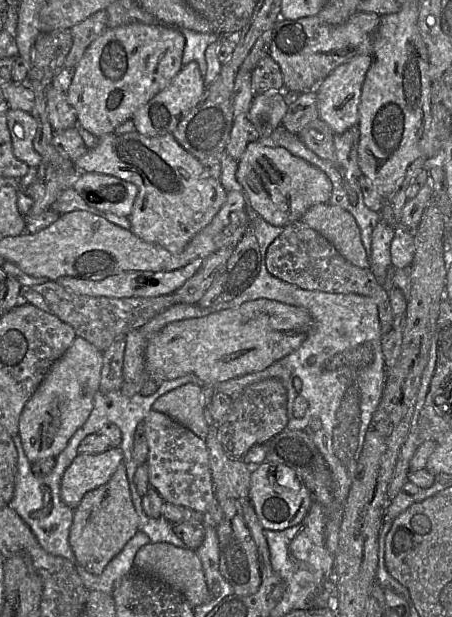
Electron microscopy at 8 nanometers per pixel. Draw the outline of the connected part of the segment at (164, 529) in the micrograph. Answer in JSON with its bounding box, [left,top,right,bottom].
[129,482,186,547]

